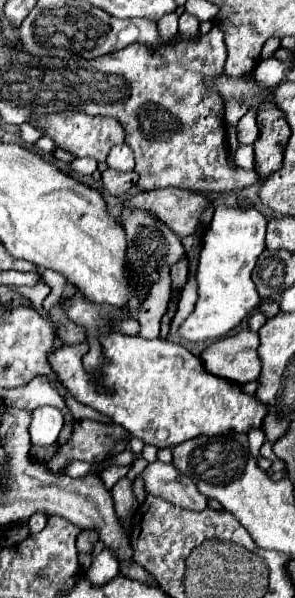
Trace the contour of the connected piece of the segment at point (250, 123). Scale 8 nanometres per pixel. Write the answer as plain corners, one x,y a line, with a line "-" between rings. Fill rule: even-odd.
248,110
238,122
238,140
240,140
240,144
254,144
258,134
260,134
260,130
256,124
256,112

